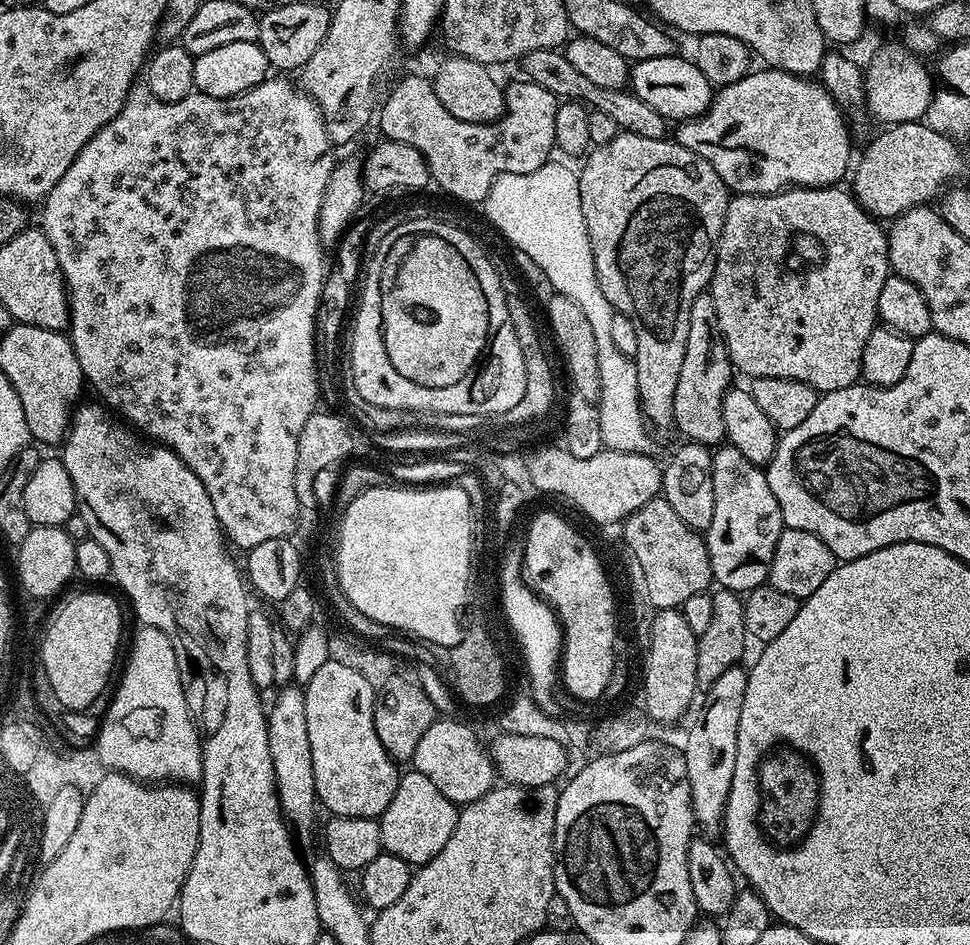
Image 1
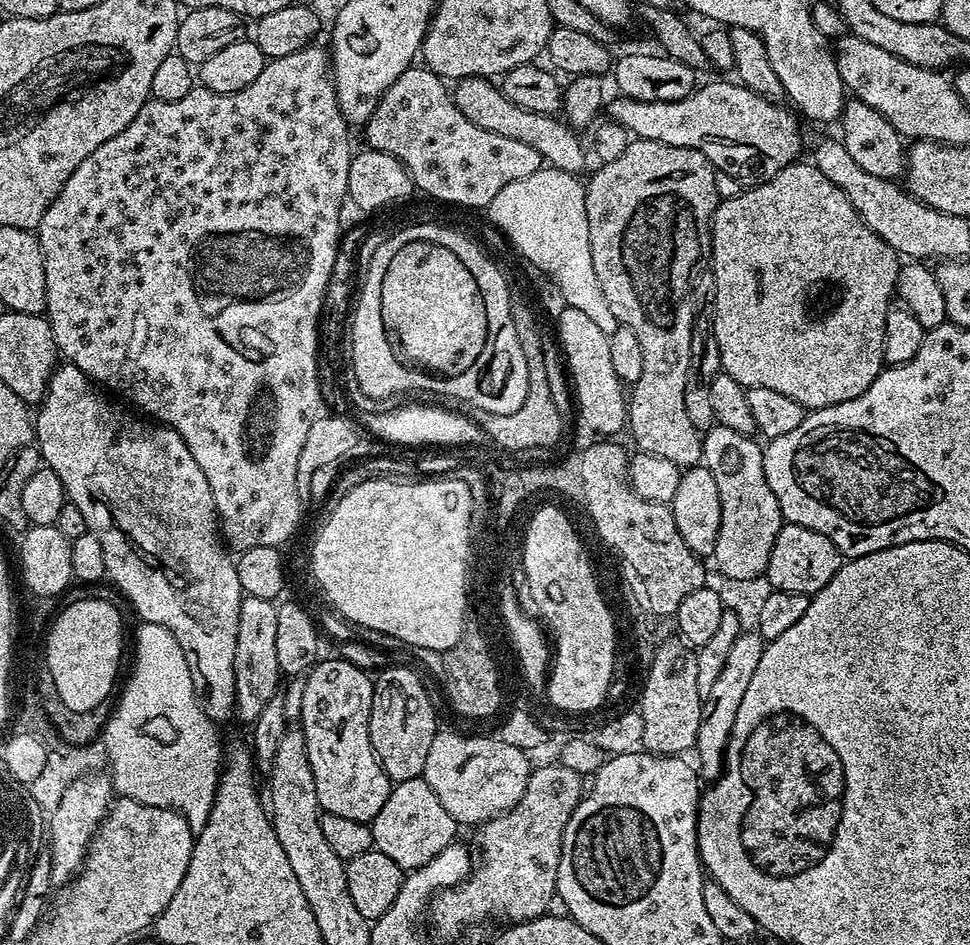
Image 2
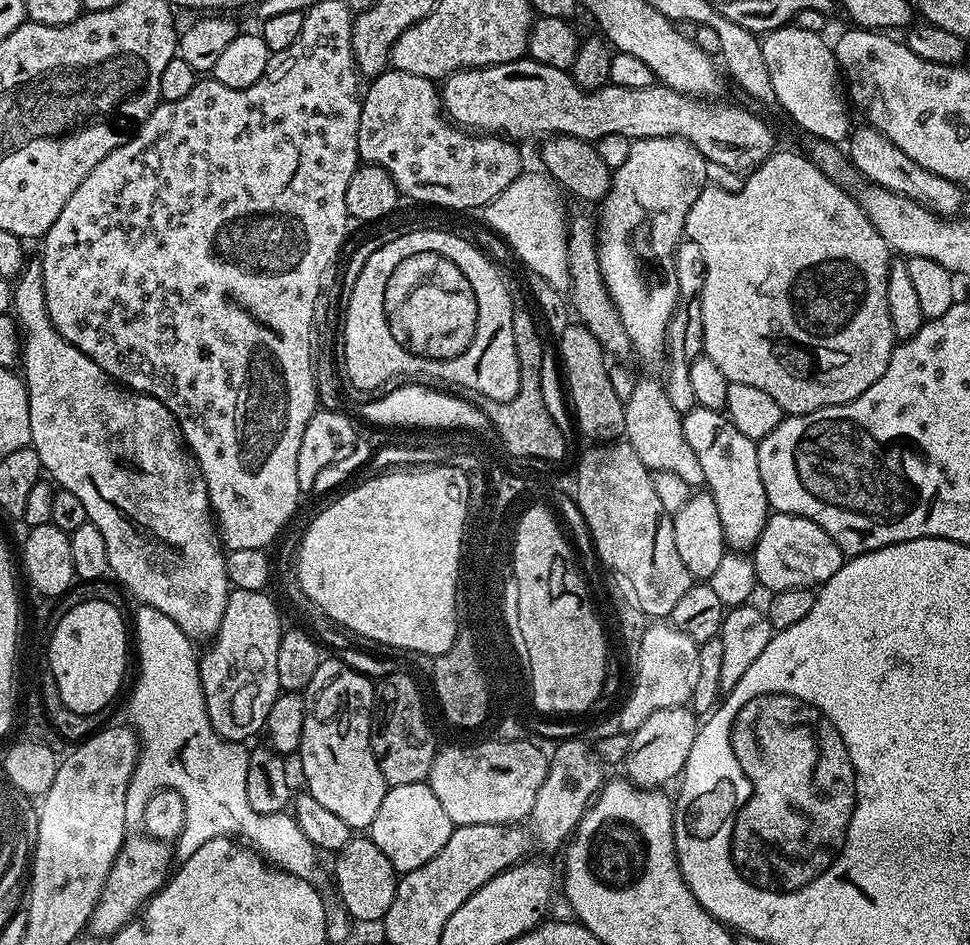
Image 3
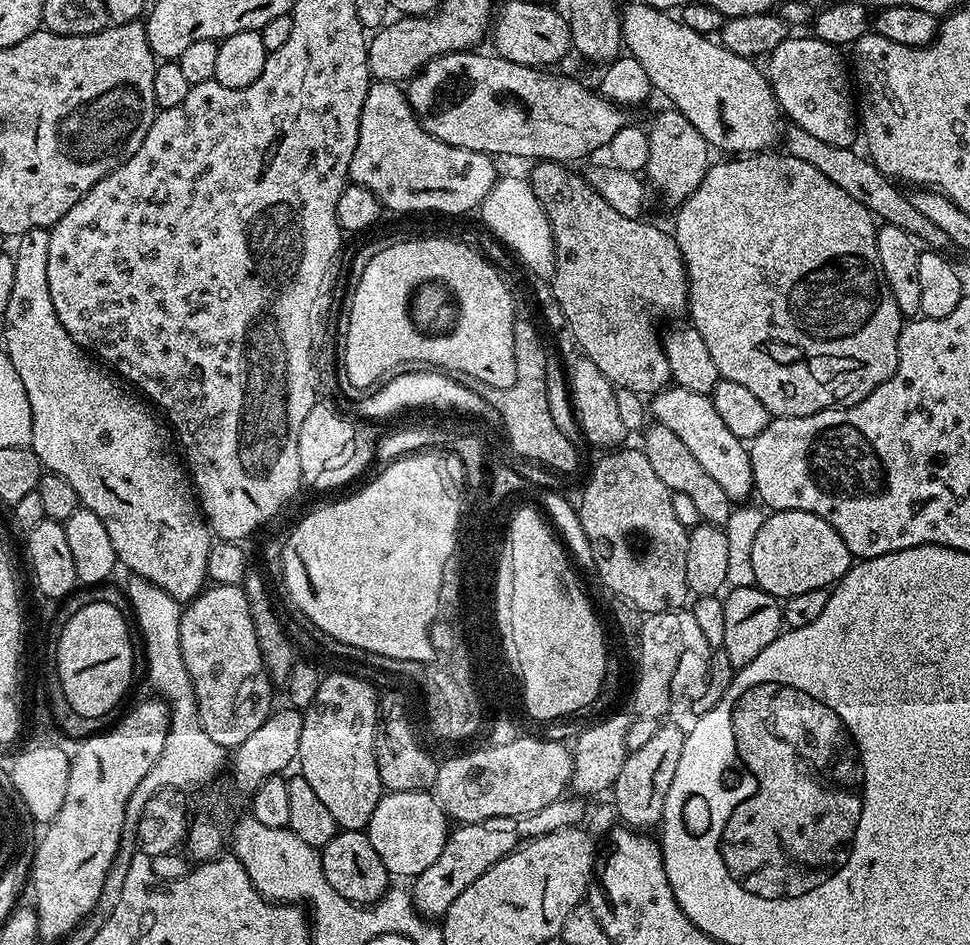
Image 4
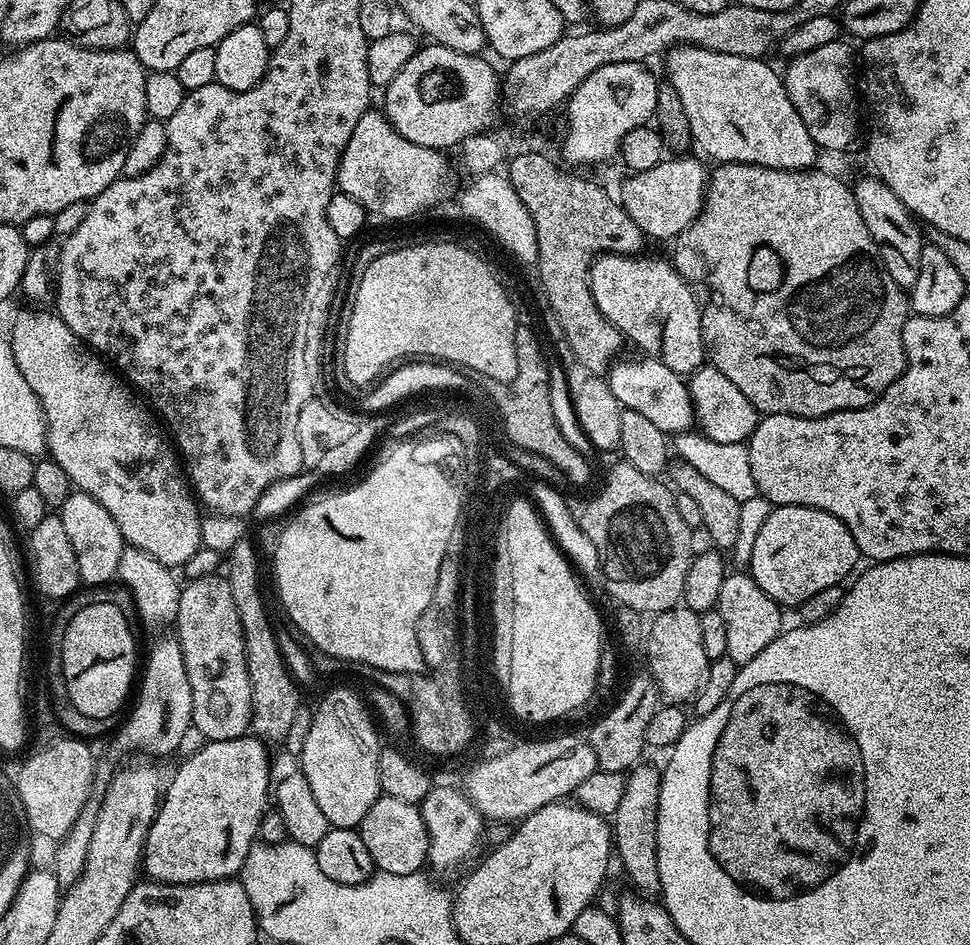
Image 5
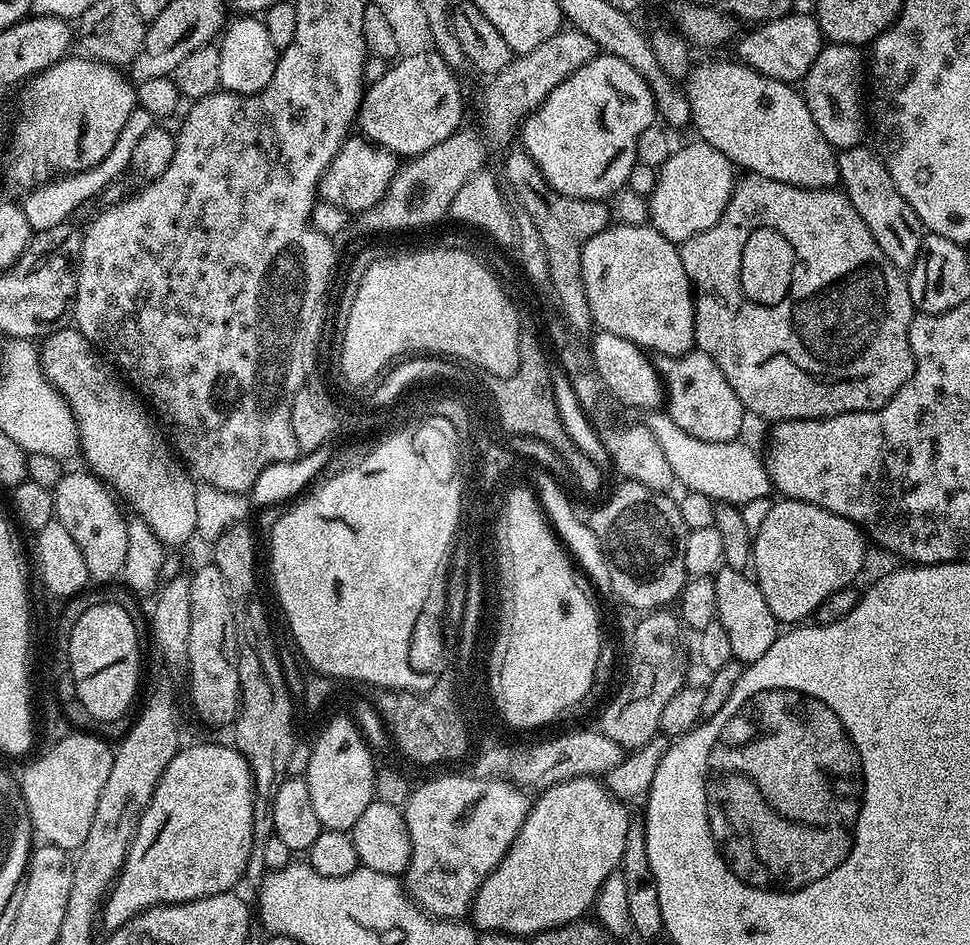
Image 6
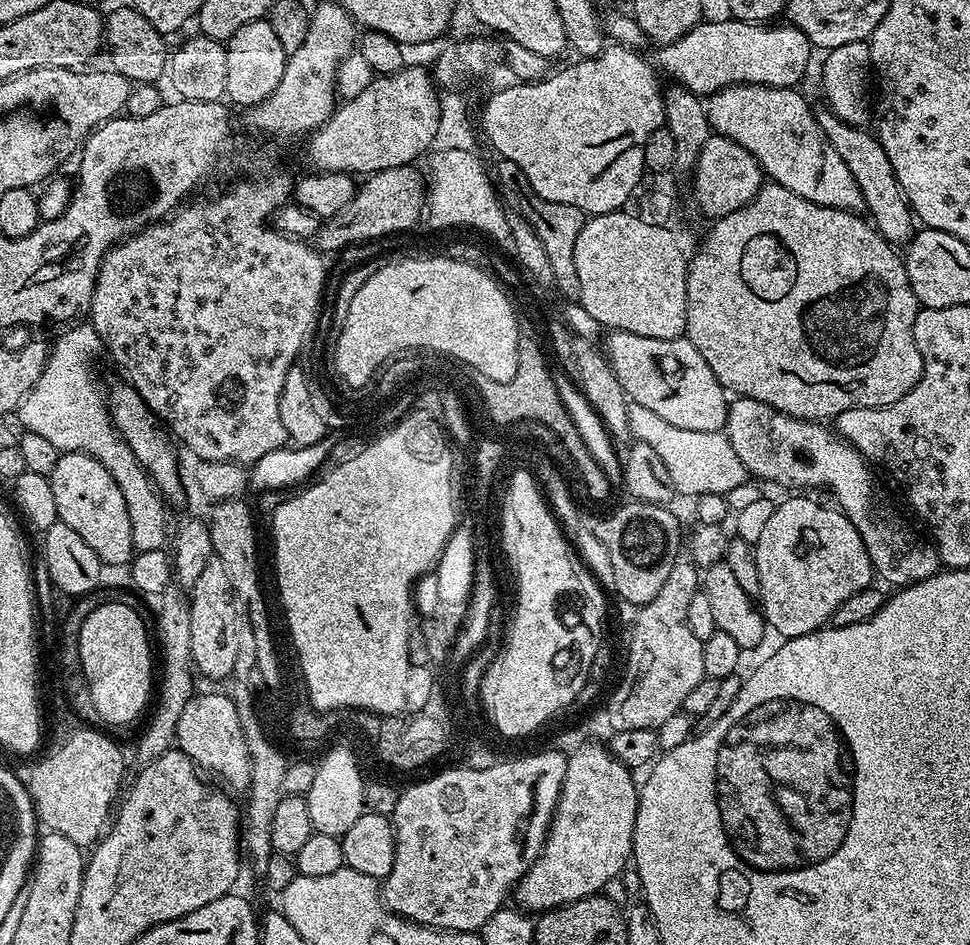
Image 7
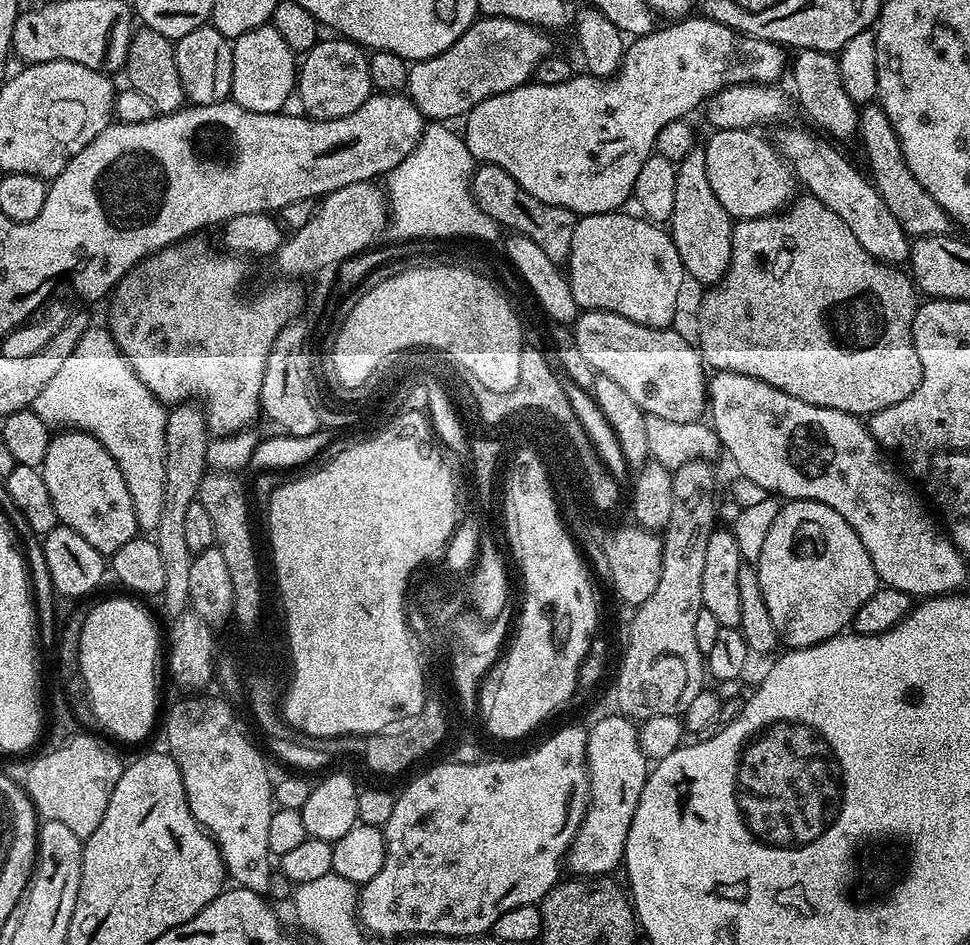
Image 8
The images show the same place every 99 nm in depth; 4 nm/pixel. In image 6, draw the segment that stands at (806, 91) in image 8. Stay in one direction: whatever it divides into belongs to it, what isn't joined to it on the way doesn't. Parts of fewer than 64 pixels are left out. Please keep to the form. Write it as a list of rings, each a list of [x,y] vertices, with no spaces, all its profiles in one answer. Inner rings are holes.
[[[864,147],[846,148],[837,155],[839,187],[844,195],[850,198],[854,210],[862,214],[862,222],[870,226],[874,242],[882,246],[882,254],[886,254],[886,258],[890,258],[890,262],[896,268],[911,270],[926,235],[925,226],[918,214],[914,214],[910,202],[906,202],[906,198],[898,194],[898,186],[894,186],[894,178],[890,178],[890,170],[886,170],[883,159],[873,149],[872,153]]]

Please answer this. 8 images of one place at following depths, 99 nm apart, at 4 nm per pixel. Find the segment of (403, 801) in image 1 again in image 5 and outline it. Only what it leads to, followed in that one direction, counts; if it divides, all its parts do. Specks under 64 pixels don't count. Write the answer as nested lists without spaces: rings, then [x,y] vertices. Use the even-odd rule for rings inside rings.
[[[381,794],[374,806],[366,810],[366,818],[362,818],[358,831],[379,871],[414,874],[427,865],[428,830],[417,805]]]

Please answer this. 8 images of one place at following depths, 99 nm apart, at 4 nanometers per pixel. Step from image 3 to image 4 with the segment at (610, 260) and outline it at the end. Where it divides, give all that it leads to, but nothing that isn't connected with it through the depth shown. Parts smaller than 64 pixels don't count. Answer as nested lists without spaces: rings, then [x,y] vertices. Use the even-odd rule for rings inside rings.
[[[665,107],[665,112],[660,112],[653,122],[652,128],[647,129],[648,141],[650,142],[650,158],[646,169],[646,180],[649,185],[660,188],[660,192],[668,200],[682,202],[702,182],[702,178],[708,173],[710,163],[710,146],[698,130],[694,130],[694,122],[686,118],[675,108]]]

